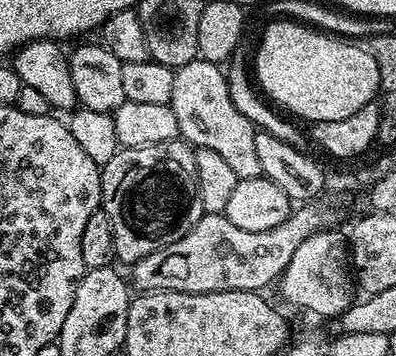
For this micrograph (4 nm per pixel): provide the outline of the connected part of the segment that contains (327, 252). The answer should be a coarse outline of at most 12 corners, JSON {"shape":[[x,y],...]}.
{"shape":[[347,241],[301,243],[279,278],[293,305],[338,318],[355,301]]}

